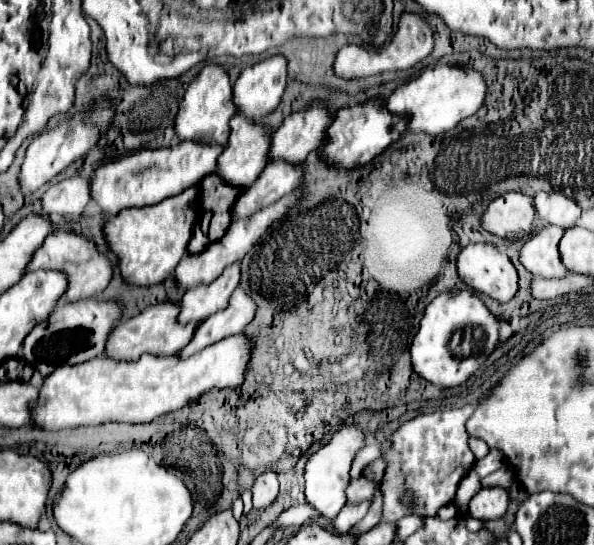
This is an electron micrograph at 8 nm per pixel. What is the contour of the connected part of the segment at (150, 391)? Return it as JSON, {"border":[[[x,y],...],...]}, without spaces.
{"border":[[[243,335],[227,337],[219,343],[213,343],[195,355],[187,359],[171,357],[155,357],[155,355],[143,355],[139,361],[113,361],[95,357],[87,363],[71,365],[71,367],[59,367],[59,371],[53,371],[45,377],[39,397],[29,403],[29,415],[33,427],[45,429],[45,431],[61,431],[61,429],[75,429],[75,427],[97,427],[105,423],[125,423],[125,425],[141,425],[157,419],[159,415],[171,413],[175,409],[185,407],[191,399],[197,399],[205,391],[213,387],[235,387],[243,383],[245,365],[249,363],[249,349],[251,341]]]}

